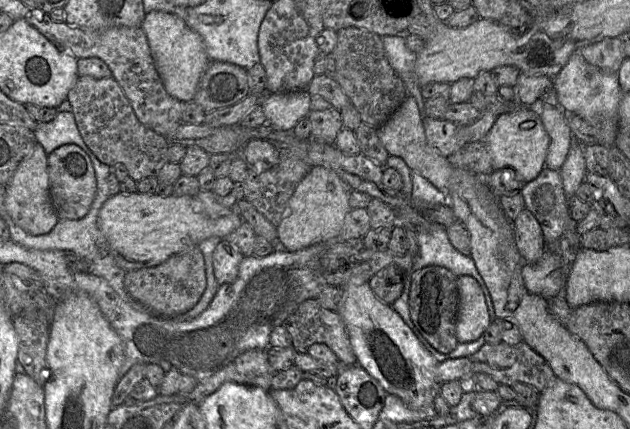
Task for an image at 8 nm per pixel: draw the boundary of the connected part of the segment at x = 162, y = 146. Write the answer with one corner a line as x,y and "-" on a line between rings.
79,76
68,92
66,100
71,105
71,112
82,139
102,163
110,167
119,163
124,164
129,177
138,182
145,177
157,177
162,167
169,162
168,147
170,144
167,139
139,121
129,100
114,78
96,79
91,76

